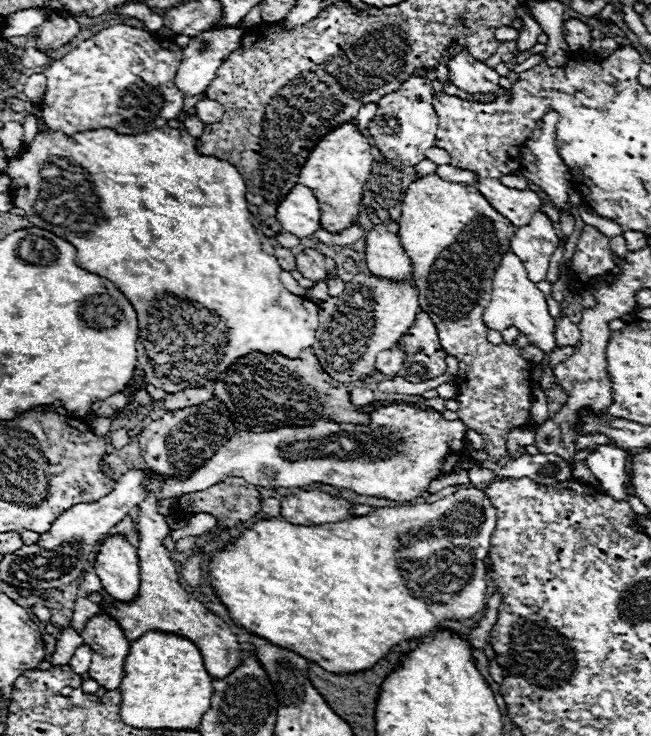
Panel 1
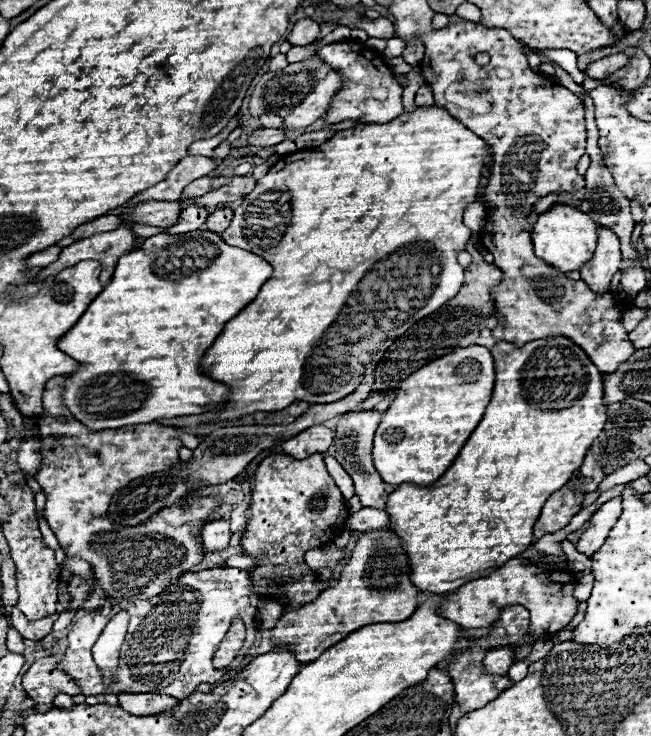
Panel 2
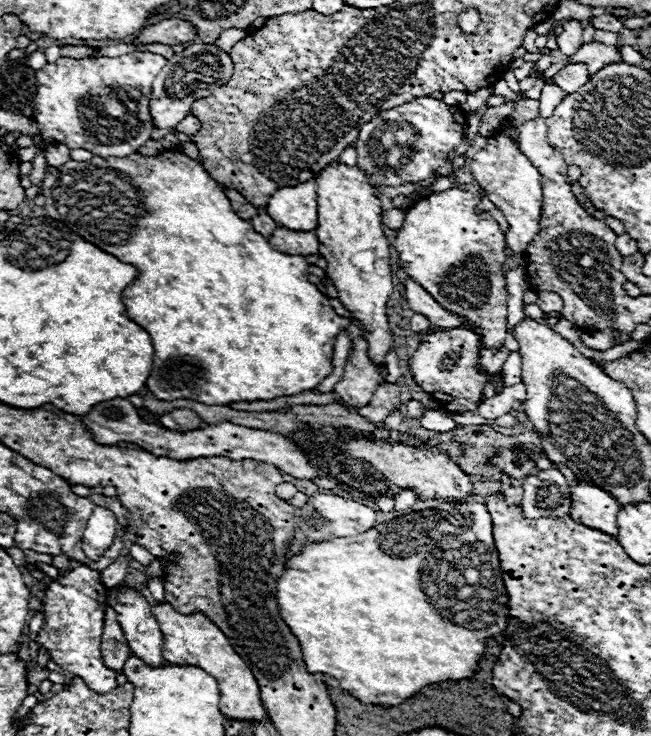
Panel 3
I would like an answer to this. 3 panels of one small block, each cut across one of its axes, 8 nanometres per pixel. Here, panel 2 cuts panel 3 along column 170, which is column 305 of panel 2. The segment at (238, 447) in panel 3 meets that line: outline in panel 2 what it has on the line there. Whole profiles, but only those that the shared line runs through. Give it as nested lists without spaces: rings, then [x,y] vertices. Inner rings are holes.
[[[320,424],[320,426],[312,426],[308,430],[296,434],[294,438],[286,440],[282,444],[282,448],[284,448],[284,454],[294,456],[296,460],[304,460],[310,454],[328,452],[328,448],[332,446],[332,438],[334,438],[334,432]]]

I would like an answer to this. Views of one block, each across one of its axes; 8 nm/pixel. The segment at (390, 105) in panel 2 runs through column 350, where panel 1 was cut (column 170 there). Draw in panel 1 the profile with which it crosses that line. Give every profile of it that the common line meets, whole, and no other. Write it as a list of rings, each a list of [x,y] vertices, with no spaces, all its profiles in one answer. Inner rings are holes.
[[[116,24],[80,42],[62,60],[50,64],[40,118],[48,128],[76,134],[94,128],[112,128],[120,134],[140,134],[162,128],[180,116],[184,92],[174,84],[182,50],[170,40],[158,40],[140,28]]]

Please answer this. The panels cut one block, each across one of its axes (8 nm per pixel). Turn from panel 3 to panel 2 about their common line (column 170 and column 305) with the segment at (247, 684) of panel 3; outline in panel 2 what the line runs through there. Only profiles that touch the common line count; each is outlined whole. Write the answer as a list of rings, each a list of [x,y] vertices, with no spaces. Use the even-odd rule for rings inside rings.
[[[364,532],[362,538],[356,542],[356,548],[352,550],[352,558],[342,570],[342,578],[334,582],[332,588],[324,590],[312,604],[286,612],[276,626],[272,628],[272,646],[274,648],[288,648],[294,652],[296,660],[300,664],[308,664],[316,660],[324,650],[344,640],[350,632],[368,626],[368,624],[380,624],[380,622],[404,622],[412,612],[418,608],[418,594],[420,590],[410,582],[410,566],[406,560],[406,554],[400,546],[400,538],[392,532]]]

